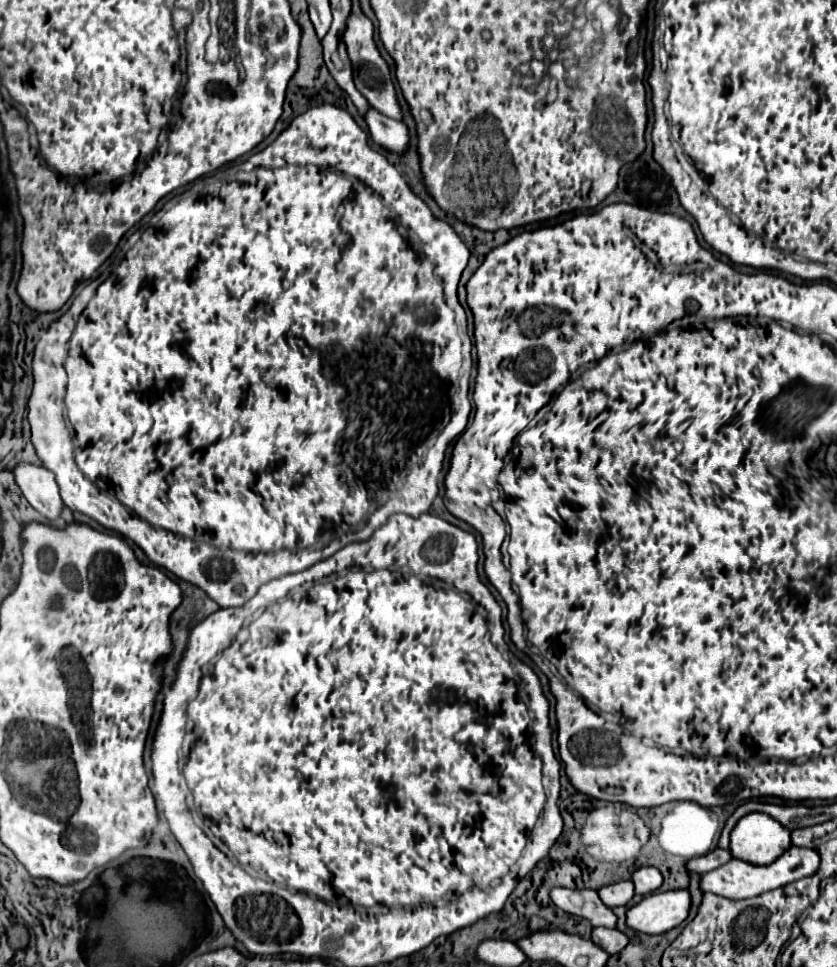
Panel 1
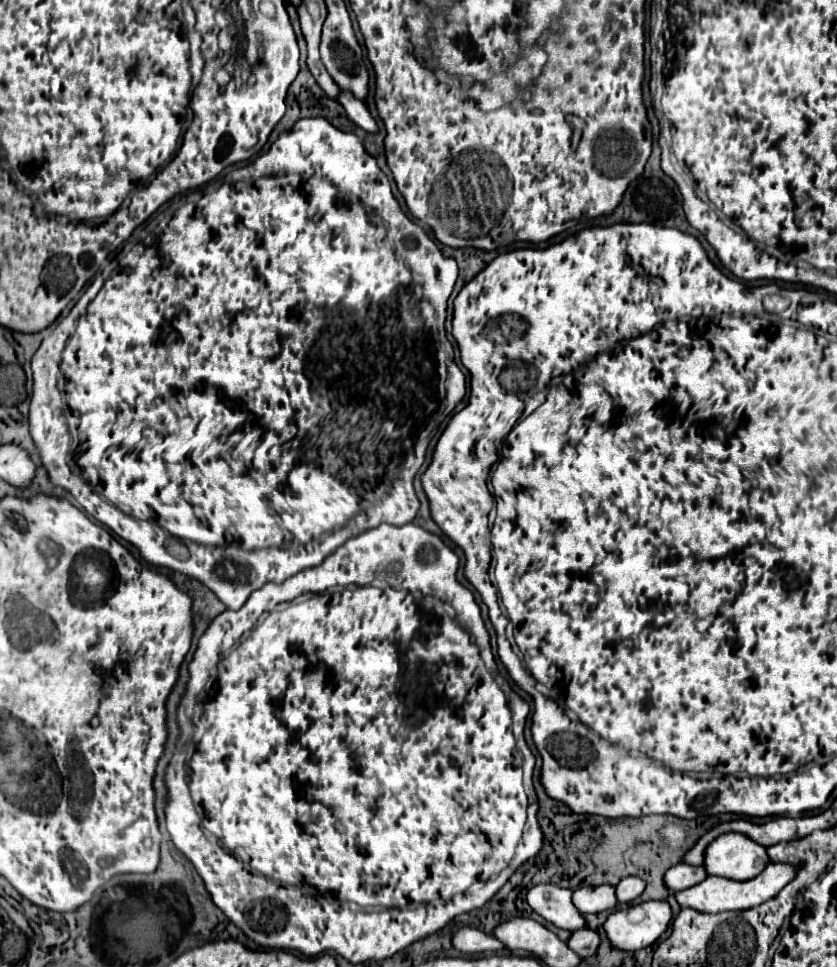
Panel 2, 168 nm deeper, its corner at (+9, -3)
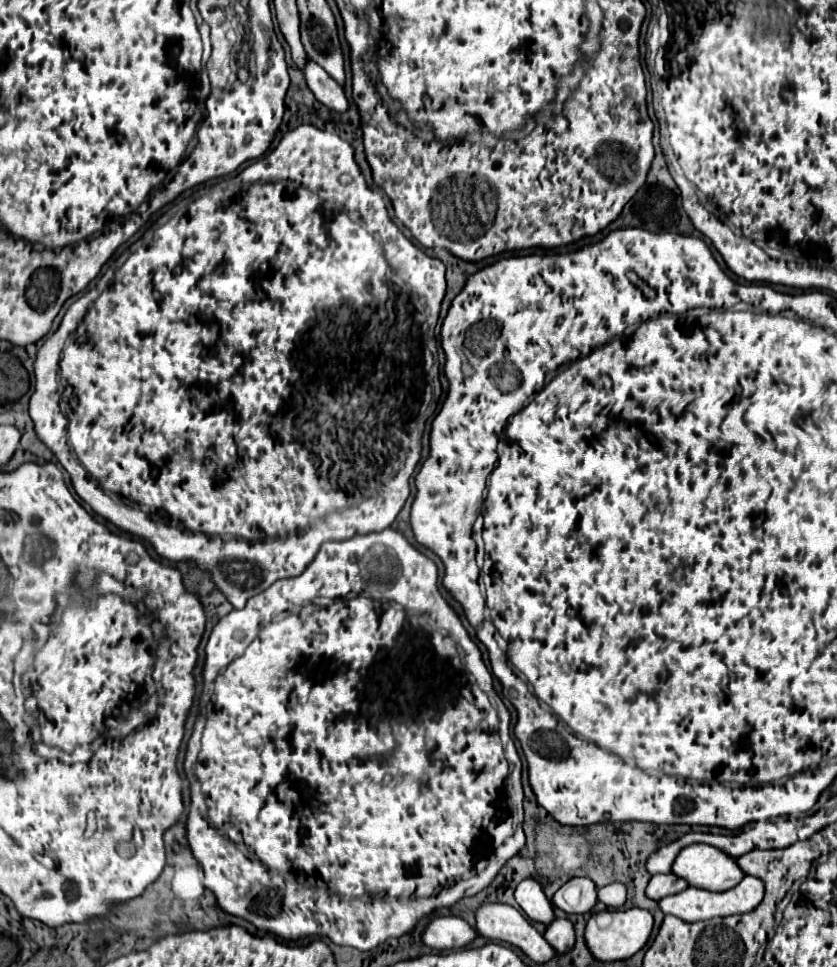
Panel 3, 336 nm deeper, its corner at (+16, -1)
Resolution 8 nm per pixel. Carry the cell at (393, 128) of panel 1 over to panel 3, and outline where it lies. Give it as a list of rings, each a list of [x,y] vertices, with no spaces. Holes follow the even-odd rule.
[[[308,59],[306,67],[304,67],[304,77],[306,77],[310,91],[322,105],[326,105],[338,113],[344,113],[348,109],[348,99],[344,95],[344,89],[336,81],[332,81],[332,77],[328,77],[328,73],[324,69],[320,69],[320,65],[316,65],[314,61]]]

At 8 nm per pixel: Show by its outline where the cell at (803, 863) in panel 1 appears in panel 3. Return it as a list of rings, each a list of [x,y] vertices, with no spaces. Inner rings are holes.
[[[744,877],[736,887],[724,891],[724,893],[708,893],[706,889],[696,889],[696,887],[688,887],[678,895],[672,897],[664,897],[658,907],[664,915],[674,915],[686,923],[696,923],[696,921],[706,921],[706,919],[714,919],[714,917],[728,917],[728,915],[740,915],[740,913],[748,913],[752,909],[756,909],[756,905],[762,901],[764,897],[764,883],[756,877]]]

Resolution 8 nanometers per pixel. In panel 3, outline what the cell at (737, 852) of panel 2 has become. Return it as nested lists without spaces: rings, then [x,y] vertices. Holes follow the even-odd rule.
[[[708,845],[684,847],[672,865],[672,873],[688,881],[690,887],[708,889],[714,893],[732,889],[744,877],[736,865],[736,859]]]

